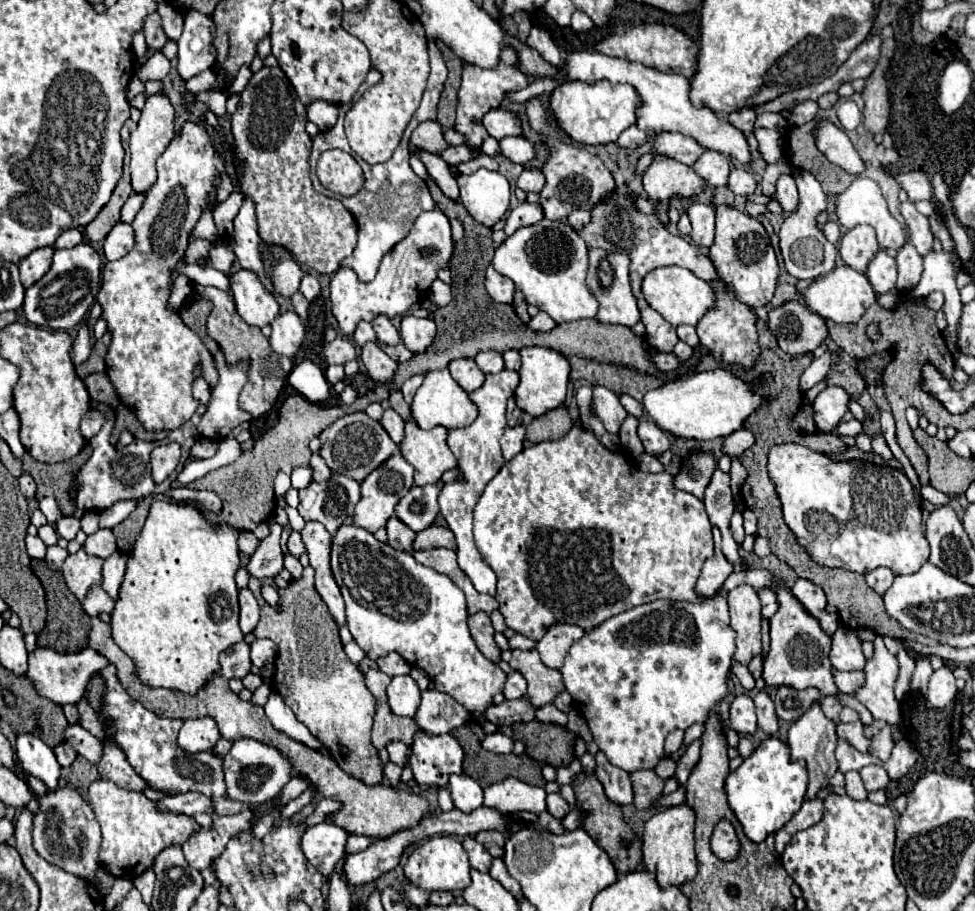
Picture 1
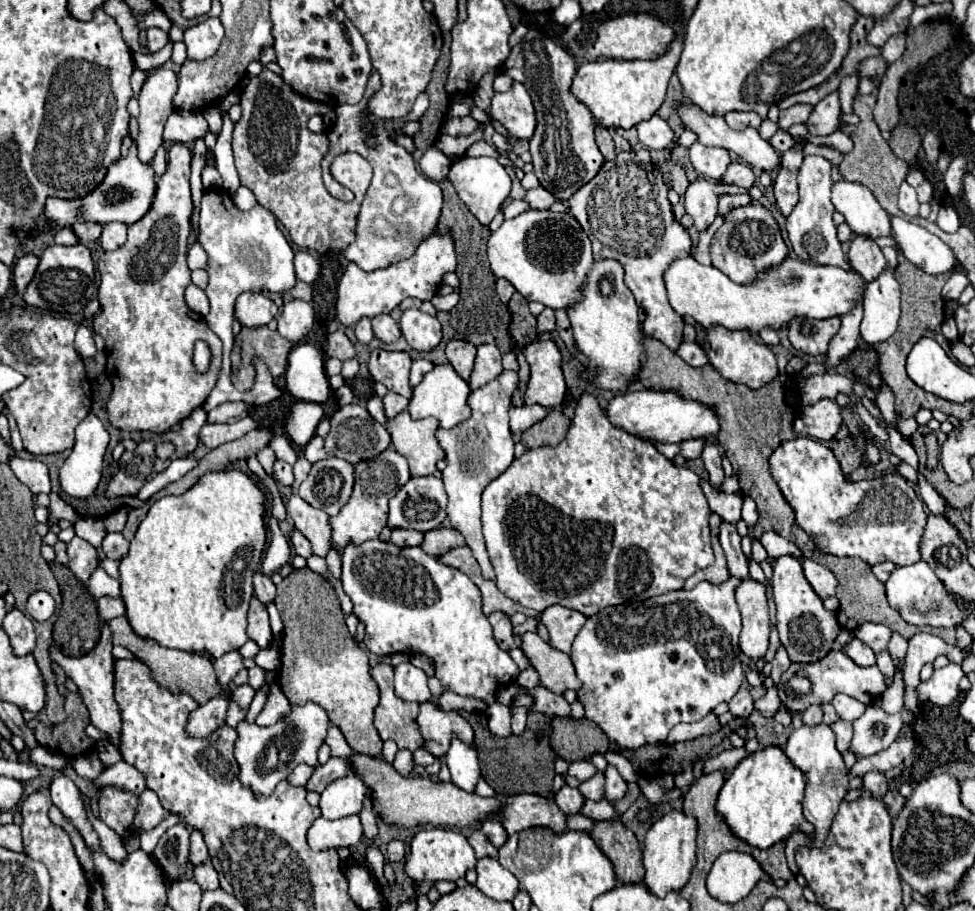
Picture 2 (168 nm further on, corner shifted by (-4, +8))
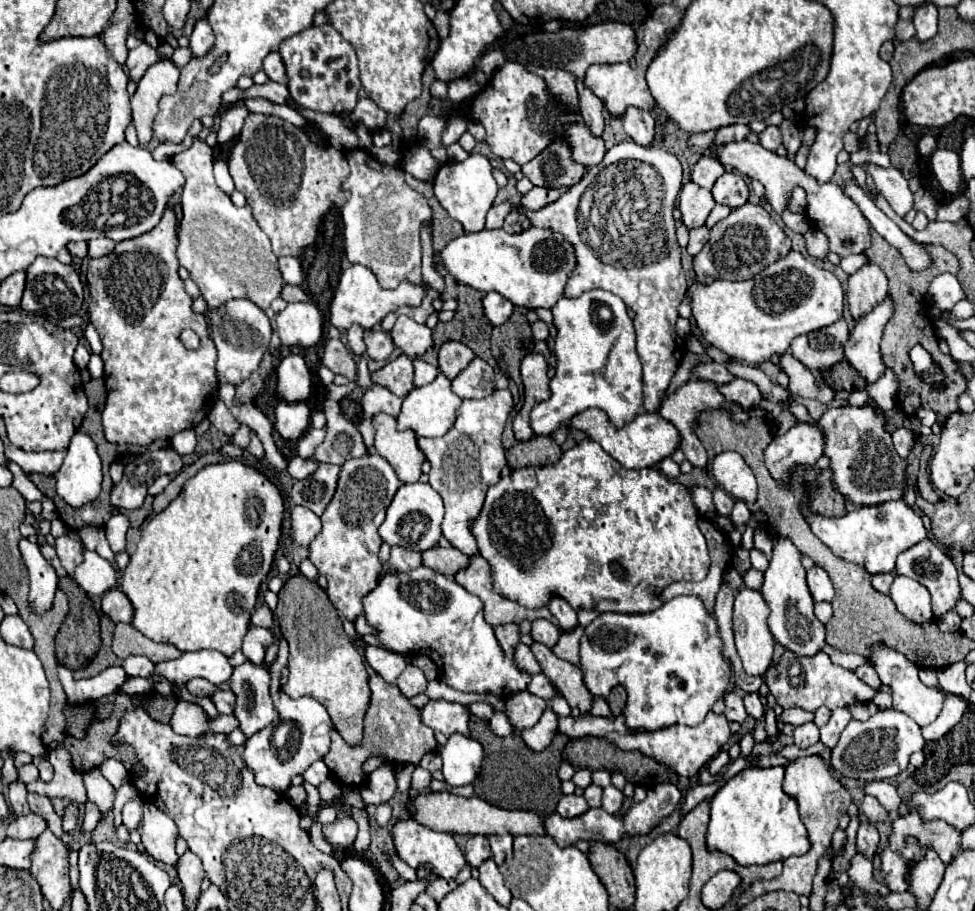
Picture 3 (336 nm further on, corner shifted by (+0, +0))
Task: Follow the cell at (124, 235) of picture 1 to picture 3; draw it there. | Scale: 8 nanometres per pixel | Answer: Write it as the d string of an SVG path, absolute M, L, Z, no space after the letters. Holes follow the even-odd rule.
M100 236L100 238L94 238L88 242L88 256L90 258L100 258L100 256L106 256L114 250L116 242L110 240L108 236Z

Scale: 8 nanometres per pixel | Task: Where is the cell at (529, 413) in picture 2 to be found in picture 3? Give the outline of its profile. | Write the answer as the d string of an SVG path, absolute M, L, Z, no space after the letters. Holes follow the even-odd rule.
M590 290L580 298L560 298L554 308L554 326L558 330L554 340L556 374L550 380L552 396L540 402L532 414L530 424L534 434L552 434L558 424L570 420L576 412L586 408L600 408L610 420L610 428L618 430L632 422L642 410L642 364L636 356L636 334L626 304L606 290ZM596 304L610 306L614 318L606 328L598 326Z

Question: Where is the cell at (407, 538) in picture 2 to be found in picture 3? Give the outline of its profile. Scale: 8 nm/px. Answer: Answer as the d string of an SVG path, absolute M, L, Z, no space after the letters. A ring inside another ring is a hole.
M400 546L392 548L392 556L388 560L388 568L392 572L410 572L418 566L422 566L422 558L418 552L412 552L412 550L406 550Z

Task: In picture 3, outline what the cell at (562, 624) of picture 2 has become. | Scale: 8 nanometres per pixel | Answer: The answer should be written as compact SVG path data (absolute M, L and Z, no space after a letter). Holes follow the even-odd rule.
M552 596L552 598L548 600L548 610L558 618L560 628L562 628L564 632L570 632L570 630L574 630L574 628L578 626L576 612L574 612L574 608L572 608L564 598Z

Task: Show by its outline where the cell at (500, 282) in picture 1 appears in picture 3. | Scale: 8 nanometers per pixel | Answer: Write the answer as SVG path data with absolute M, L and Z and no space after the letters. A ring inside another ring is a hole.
M488 292L486 294L486 298L484 298L484 314L492 322L492 326L504 324L510 318L512 310L514 310L514 304L510 304L510 300L500 296L498 292Z

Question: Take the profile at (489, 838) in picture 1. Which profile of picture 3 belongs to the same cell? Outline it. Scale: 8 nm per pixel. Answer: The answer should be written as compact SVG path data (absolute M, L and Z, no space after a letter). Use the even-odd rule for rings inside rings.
M494 834L494 836L488 836L490 838L490 846L492 846L492 856L494 856L494 862L500 866L506 858L506 854L512 850L512 836L510 834Z

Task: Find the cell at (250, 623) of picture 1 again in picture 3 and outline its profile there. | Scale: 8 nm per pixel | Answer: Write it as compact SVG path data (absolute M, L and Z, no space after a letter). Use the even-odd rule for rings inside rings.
M250 626L246 636L244 636L244 644L242 644L242 652L244 656L254 662L254 664L262 664L264 656L266 656L266 648L272 644L272 632L266 628L256 628Z

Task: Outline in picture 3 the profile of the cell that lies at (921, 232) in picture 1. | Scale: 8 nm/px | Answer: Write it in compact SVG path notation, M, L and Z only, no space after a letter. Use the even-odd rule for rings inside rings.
M870 162L864 164L864 170L870 174L876 190L888 200L892 210L904 218L906 212L912 208L912 192L902 172L898 168L882 168Z

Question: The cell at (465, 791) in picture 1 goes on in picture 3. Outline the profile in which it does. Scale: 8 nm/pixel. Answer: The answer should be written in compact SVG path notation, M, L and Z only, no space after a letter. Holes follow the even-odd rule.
M452 734L438 750L444 762L444 780L452 786L472 784L482 764L482 744L464 734Z

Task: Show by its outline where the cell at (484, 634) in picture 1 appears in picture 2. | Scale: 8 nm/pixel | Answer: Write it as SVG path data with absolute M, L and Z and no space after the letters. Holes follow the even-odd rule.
M492 612L492 614L488 616L488 620L490 620L490 624L492 624L494 640L498 642L498 646L500 646L502 650L510 650L510 644L512 644L512 640L514 640L514 636L512 636L512 624L510 624L508 616L502 614L502 612Z

